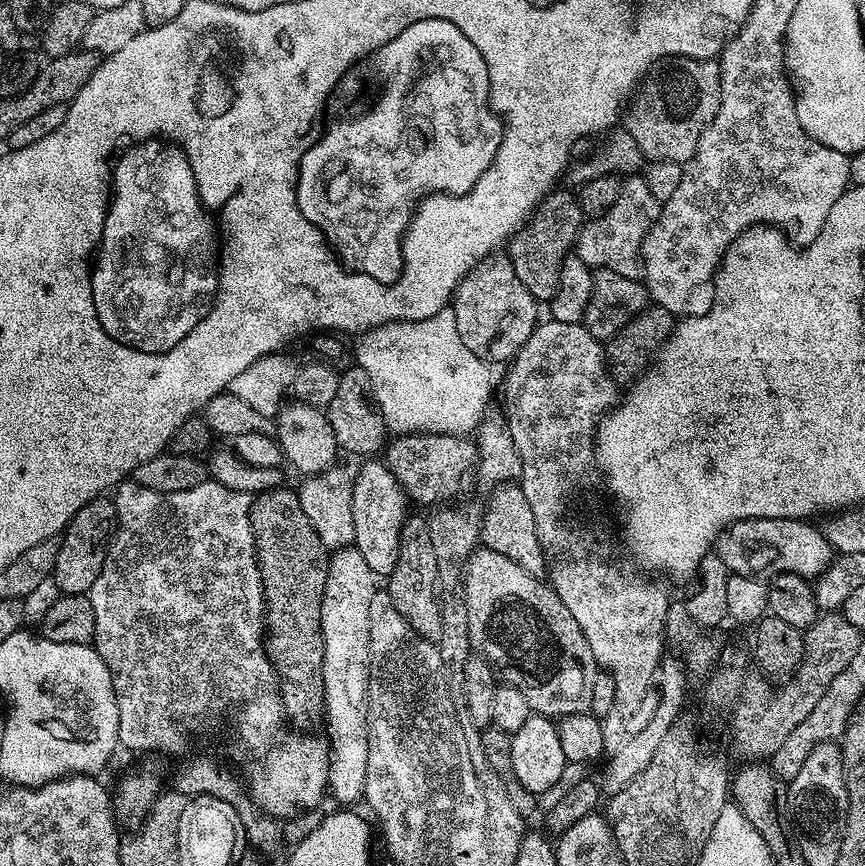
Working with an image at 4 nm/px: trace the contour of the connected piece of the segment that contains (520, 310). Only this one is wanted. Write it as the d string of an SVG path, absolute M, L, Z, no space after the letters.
M485 258L471 268L450 301L462 342L490 366L497 366L503 360L511 361L538 323L538 301L532 297L530 290L526 290L526 286L518 282L511 259L496 259Z

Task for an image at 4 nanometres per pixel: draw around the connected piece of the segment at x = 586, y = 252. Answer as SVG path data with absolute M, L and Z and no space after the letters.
M633 174L621 183L620 193L614 206L600 216L585 219L576 236L574 254L582 258L588 267L595 270L605 268L614 270L614 274L623 274L626 278L640 280L642 276L642 261L640 251L646 234L652 229L652 223L659 216L661 201L650 194L650 186L646 186L643 175Z

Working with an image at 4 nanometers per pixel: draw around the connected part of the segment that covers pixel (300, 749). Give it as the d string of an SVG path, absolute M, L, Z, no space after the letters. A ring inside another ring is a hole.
M323 739L292 740L277 756L269 755L264 764L264 773L250 788L251 795L263 811L277 818L293 817L305 809L317 807L329 791L328 757L330 748Z

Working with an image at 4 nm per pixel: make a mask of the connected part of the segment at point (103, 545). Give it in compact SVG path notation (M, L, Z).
M97 498L92 500L68 523L59 537L58 558L54 579L65 596L82 596L94 586L94 578L104 565L104 555L108 552L108 542L116 530L116 506L111 499Z

